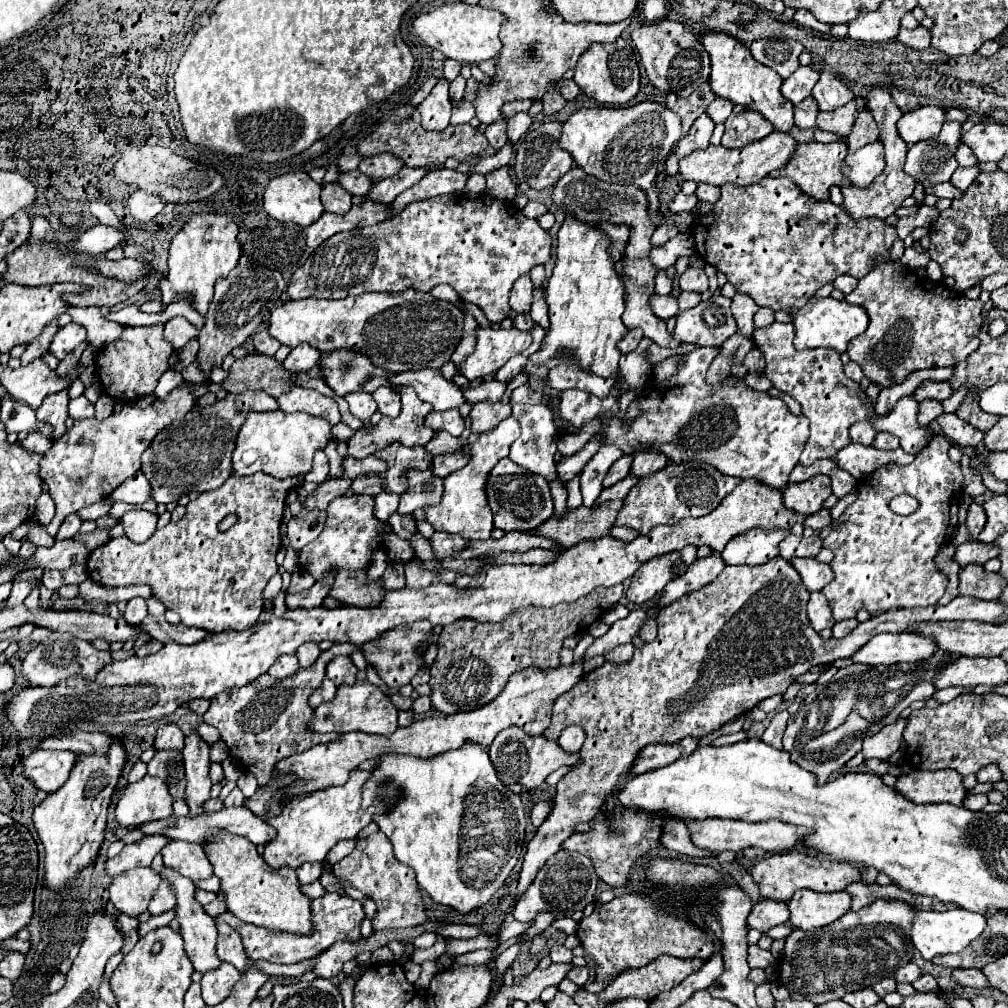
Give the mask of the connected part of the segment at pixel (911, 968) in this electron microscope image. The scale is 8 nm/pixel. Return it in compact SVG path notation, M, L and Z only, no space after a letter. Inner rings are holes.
M910 962L910 964L906 964L906 966L902 966L900 970L896 970L896 982L914 982L914 980L918 980L922 976L922 968L920 966L916 966L914 962Z

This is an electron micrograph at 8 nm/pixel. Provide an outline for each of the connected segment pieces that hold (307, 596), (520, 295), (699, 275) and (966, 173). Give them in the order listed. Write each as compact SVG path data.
M332 576L324 578L322 582L316 582L312 588L302 590L298 594L286 594L286 608L316 608L322 604L322 600L328 596L328 588L332 586Z
M520 276L510 292L510 306L516 312L528 312L530 310L530 298L532 298L532 280L530 276Z
M688 268L682 276L680 276L680 288L682 290L690 290L690 292L706 292L708 290L708 278L704 274L704 270L698 268Z
M978 164L974 166L968 166L968 168L958 168L954 174L952 174L952 182L958 184L960 190L966 190L968 184L972 184L976 180L976 176L980 174L980 168Z

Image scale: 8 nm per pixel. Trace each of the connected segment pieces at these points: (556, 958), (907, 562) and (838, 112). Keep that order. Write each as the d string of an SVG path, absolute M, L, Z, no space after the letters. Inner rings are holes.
M554 944L550 948L550 958L556 964L570 964L572 962L572 950L568 950L564 944Z
M938 434L922 448L912 464L878 468L858 482L858 500L838 518L838 526L824 538L824 548L834 552L830 562L836 578L822 590L836 622L856 618L860 608L882 614L892 608L934 606L946 592L948 576L934 566L934 556L958 526L958 500L964 474L960 464L948 458L950 442ZM910 494L920 506L910 516L898 516L888 508L894 496Z
M850 100L848 104L832 110L832 112L820 112L818 114L818 128L820 130L828 130L834 132L838 136L848 136L848 132L852 130L852 124L856 120L856 102Z

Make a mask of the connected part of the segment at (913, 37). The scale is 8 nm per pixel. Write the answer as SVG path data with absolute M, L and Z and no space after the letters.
M918 26L914 30L906 30L906 28L900 28L900 34L898 34L898 40L910 48L916 48L916 50L924 50L930 46L932 42L932 32L924 26Z

